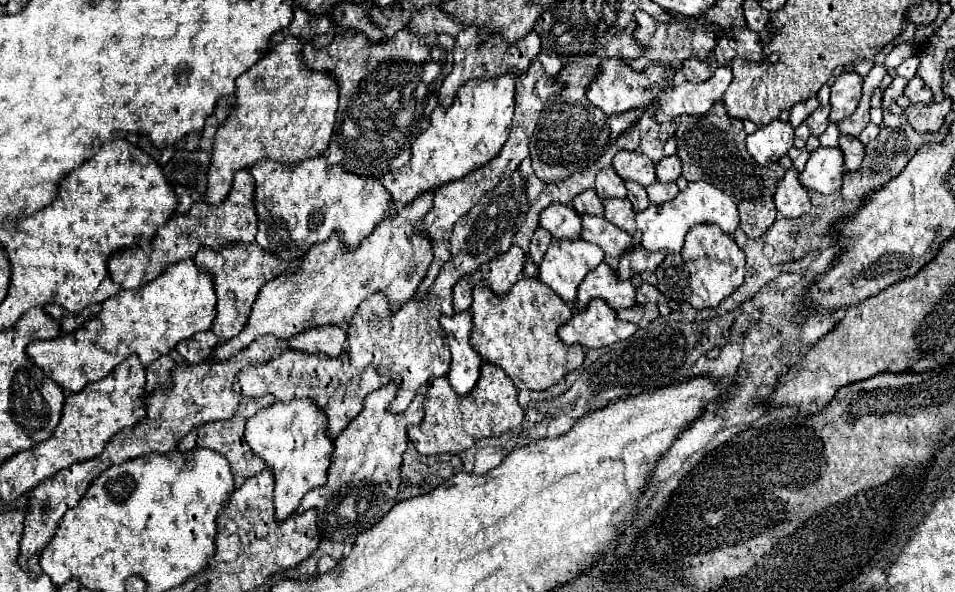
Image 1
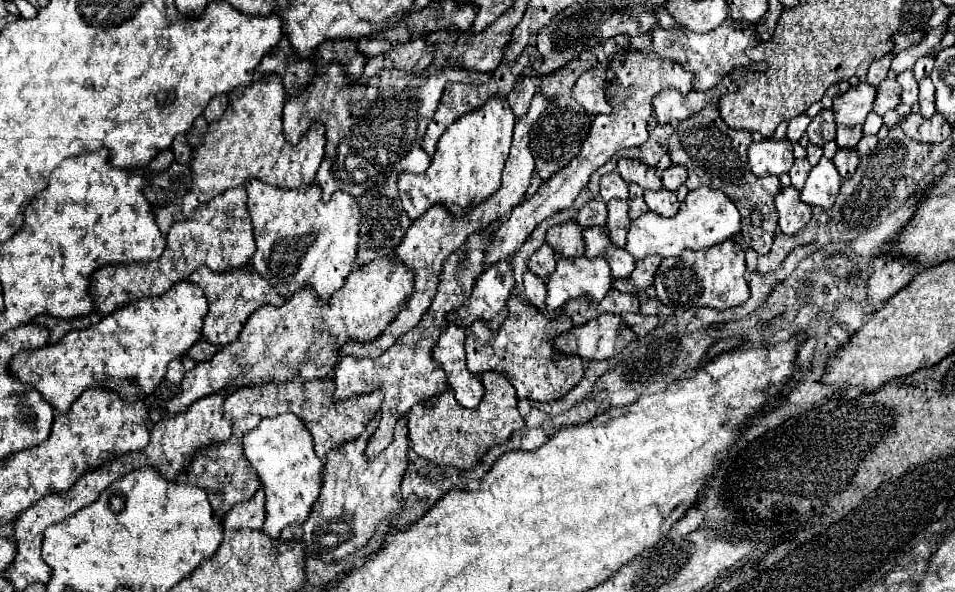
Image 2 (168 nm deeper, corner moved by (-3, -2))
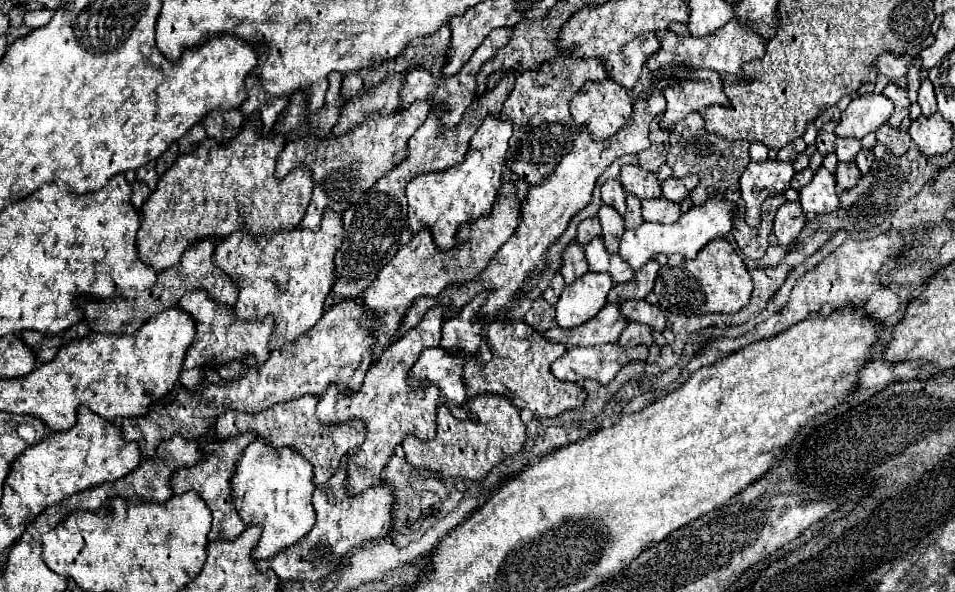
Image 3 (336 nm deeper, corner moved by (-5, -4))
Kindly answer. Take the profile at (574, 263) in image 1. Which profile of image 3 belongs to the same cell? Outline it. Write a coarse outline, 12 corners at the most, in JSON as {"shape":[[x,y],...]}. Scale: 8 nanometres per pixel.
{"shape":[[585,272],[555,304],[559,326],[575,328],[605,306],[611,276]]}

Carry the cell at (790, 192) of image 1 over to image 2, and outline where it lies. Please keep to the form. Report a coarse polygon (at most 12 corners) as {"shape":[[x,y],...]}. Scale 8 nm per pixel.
{"shape":[[799,190],[775,196],[781,234],[793,236],[811,220],[811,206]]}

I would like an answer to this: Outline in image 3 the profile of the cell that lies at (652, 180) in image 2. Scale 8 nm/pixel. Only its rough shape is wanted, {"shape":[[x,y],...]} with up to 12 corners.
{"shape":[[623,164],[619,180],[637,198],[659,198],[657,176]]}

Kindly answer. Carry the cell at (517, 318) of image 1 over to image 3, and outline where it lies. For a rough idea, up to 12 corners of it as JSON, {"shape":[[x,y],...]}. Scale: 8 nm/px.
{"shape":[[493,320],[493,358],[465,360],[469,396],[493,392],[535,416],[585,402],[551,376],[567,350],[523,320]]}

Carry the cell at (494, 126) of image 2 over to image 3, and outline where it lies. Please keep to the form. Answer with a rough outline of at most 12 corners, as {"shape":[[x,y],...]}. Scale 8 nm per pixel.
{"shape":[[487,114],[465,160],[407,184],[409,230],[441,250],[491,212],[511,122]]}

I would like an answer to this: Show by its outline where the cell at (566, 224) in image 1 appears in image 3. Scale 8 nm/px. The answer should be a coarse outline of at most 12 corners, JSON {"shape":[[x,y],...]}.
{"shape":[[573,240],[561,254],[567,284],[589,270],[585,248]]}

